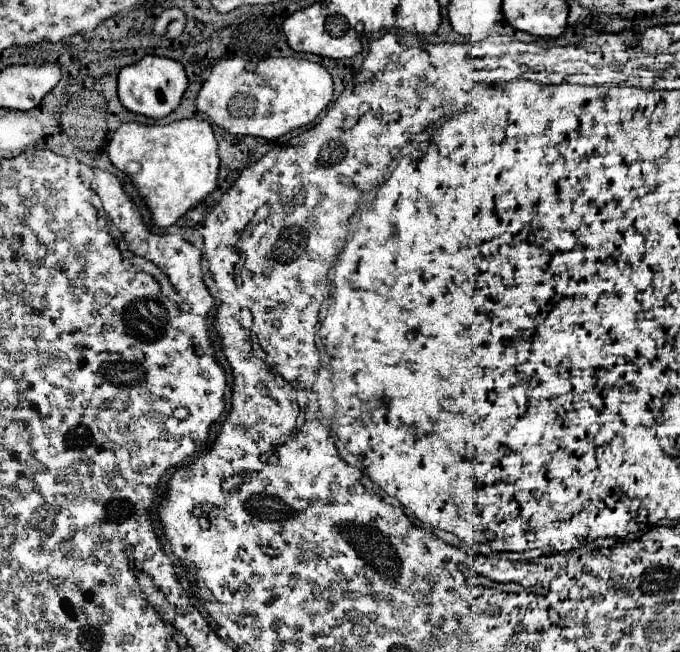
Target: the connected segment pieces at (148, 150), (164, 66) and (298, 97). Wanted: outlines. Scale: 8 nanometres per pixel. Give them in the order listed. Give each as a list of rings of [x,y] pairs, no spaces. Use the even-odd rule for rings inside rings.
[[[183,118],[165,126],[125,122],[109,142],[109,158],[119,170],[125,170],[127,162],[141,164],[141,170],[133,174],[131,180],[145,198],[153,222],[159,228],[173,226],[187,214],[187,210],[201,204],[217,186],[219,144],[211,124],[199,118]]]
[[[145,56],[139,62],[125,66],[119,72],[117,82],[119,82],[119,100],[127,110],[157,120],[171,114],[179,106],[183,92],[187,90],[187,74],[183,64],[163,56]]]
[[[269,57],[263,60],[241,60],[223,58],[213,66],[211,76],[197,94],[197,110],[205,112],[213,124],[237,136],[259,136],[265,140],[275,140],[295,128],[311,124],[333,100],[333,80],[331,74],[315,62],[294,57]]]

